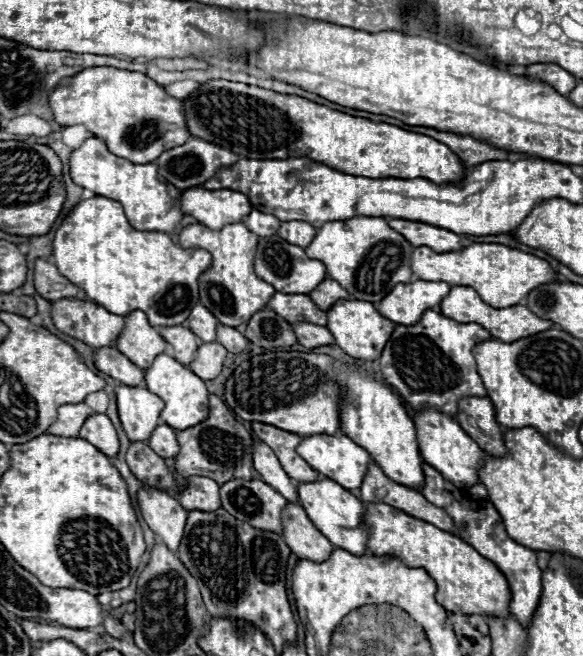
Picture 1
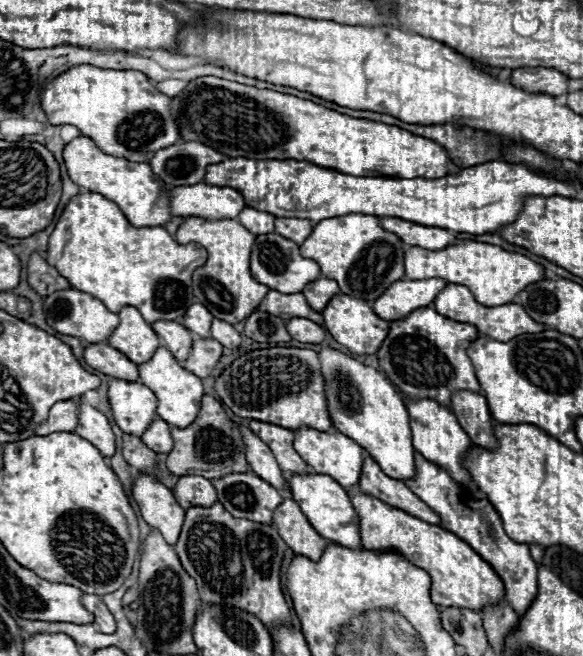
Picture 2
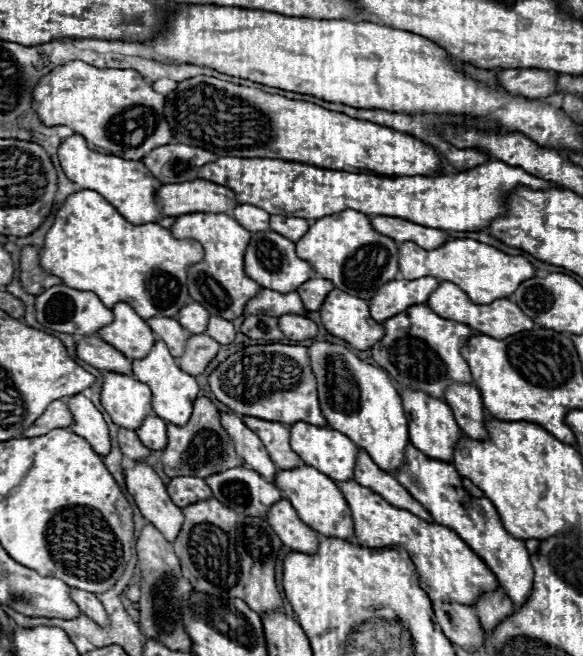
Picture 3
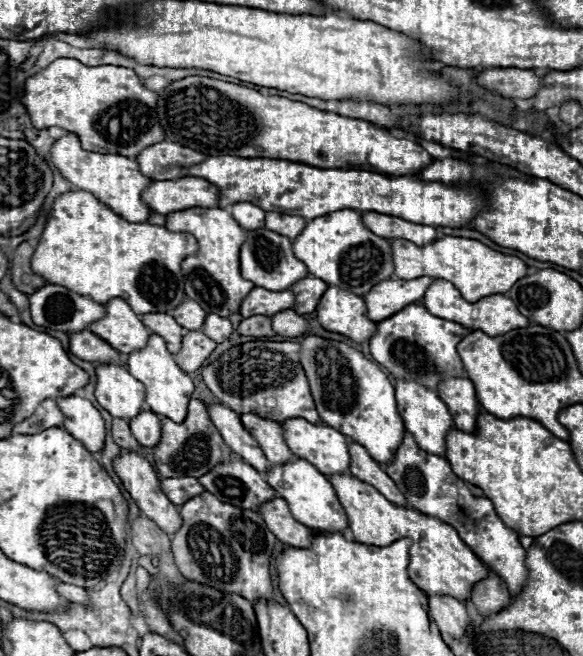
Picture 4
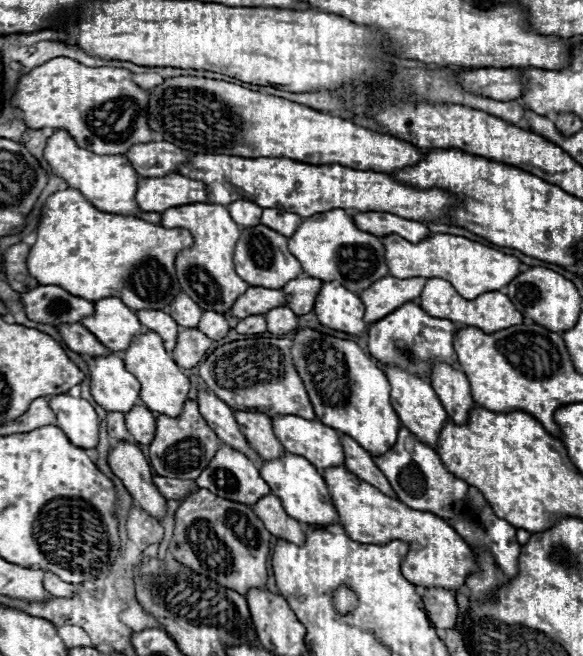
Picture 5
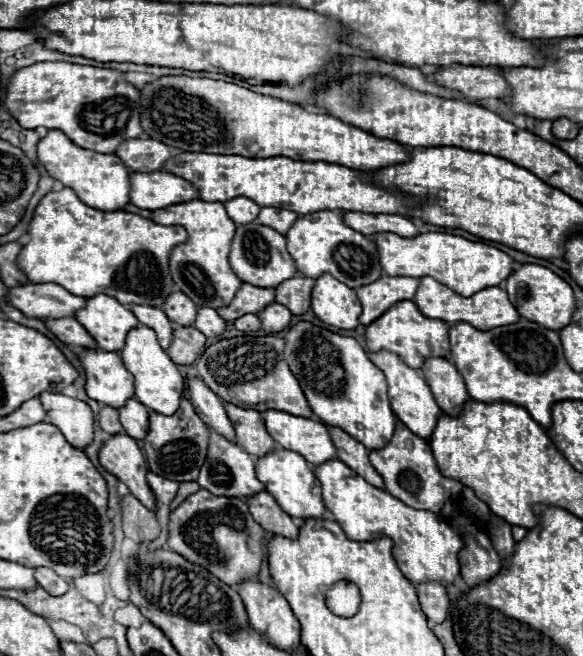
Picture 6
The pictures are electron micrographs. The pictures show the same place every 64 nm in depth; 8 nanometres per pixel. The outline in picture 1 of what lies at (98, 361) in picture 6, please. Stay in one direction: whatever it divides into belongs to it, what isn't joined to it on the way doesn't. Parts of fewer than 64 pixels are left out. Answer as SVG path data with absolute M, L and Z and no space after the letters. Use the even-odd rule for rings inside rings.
M118 384L114 388L118 418L132 442L146 442L158 426L164 402L148 388Z

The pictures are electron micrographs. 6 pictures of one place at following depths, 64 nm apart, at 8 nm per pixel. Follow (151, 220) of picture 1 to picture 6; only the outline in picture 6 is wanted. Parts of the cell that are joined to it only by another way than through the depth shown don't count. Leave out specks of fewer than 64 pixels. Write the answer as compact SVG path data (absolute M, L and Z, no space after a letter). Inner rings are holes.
M50 130L44 138L40 138L36 150L38 162L46 168L46 172L54 180L72 188L84 204L100 210L120 210L130 202L130 170L114 154L100 154L80 148L72 144L60 130Z

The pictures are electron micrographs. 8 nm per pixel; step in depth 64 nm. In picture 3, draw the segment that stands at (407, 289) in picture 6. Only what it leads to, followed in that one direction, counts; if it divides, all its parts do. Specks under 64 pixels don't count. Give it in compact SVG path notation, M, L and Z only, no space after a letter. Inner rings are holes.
M424 276L418 280L392 280L386 282L372 298L370 298L370 316L376 322L384 322L414 304L426 304L428 296L440 284L438 278Z

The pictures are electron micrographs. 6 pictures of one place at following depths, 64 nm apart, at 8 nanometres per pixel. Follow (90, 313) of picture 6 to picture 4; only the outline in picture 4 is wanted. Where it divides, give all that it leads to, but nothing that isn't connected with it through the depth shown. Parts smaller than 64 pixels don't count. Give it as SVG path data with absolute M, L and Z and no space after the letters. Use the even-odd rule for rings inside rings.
M112 298L102 306L106 310L104 316L100 320L88 324L88 328L98 338L108 342L114 350L118 350L122 354L130 354L132 350L140 350L140 346L144 346L144 342L152 334L142 324L140 316L134 314L122 298Z

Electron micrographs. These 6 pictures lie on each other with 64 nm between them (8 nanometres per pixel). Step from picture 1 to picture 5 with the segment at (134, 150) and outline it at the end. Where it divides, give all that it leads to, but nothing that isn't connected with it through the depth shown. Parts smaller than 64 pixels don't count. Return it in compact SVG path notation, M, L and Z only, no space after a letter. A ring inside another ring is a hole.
M54 58L48 60L36 68L32 68L28 74L20 76L16 92L12 96L12 106L22 110L22 120L28 128L40 130L40 128L58 128L66 130L80 148L92 150L94 154L124 154L124 150L130 150L136 142L150 142L152 130L148 130L148 92L138 88L132 82L132 72L124 68L90 68L82 66L76 60L70 58Z

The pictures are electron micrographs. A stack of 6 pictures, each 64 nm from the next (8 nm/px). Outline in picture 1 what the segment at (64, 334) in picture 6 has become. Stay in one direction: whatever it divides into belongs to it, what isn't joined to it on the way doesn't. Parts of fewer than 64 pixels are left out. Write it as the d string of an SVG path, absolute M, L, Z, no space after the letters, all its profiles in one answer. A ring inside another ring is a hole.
M96 348L92 354L92 362L100 372L126 386L140 386L144 382L144 370L124 358L124 354L120 354L116 348Z

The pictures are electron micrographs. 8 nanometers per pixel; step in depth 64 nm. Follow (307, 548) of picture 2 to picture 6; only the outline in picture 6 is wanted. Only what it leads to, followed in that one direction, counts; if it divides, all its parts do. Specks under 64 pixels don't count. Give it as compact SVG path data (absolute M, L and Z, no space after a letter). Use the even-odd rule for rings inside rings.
M258 492L250 498L246 498L248 510L252 518L268 532L280 534L286 538L296 538L298 536L298 524L280 510L280 506L274 502L274 498L268 492Z

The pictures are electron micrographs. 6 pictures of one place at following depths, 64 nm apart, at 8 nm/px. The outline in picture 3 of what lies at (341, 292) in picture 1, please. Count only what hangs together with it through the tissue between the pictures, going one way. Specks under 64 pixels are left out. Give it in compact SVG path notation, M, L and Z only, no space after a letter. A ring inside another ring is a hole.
M314 276L314 278L310 278L308 282L300 284L296 292L300 294L304 308L306 308L308 312L316 312L316 310L322 306L322 302L324 302L324 298L326 298L326 294L328 294L330 290L334 290L334 284L332 284L330 280L324 280L324 278Z

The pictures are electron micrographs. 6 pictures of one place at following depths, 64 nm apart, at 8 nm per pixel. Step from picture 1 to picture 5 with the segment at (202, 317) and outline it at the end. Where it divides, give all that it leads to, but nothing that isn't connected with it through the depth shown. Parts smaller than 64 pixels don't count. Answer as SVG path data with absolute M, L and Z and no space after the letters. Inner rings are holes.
M178 294L170 302L166 312L174 318L176 324L180 324L184 328L196 326L196 322L200 322L200 306L192 298L188 298L186 294Z

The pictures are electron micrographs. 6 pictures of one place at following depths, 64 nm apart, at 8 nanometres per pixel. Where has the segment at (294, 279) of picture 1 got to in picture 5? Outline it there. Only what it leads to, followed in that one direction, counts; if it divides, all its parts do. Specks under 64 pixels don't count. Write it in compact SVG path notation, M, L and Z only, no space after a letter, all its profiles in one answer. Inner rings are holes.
M264 224L242 228L234 248L234 268L238 276L250 286L264 286L264 288L276 288L276 290L302 274L300 262L288 252L286 238Z

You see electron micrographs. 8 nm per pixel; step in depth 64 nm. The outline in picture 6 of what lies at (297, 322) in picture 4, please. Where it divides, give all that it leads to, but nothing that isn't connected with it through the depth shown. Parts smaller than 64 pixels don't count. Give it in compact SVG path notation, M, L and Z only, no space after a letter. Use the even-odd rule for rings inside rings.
M268 304L264 310L258 312L260 318L260 330L264 332L282 332L290 326L292 314L282 304Z

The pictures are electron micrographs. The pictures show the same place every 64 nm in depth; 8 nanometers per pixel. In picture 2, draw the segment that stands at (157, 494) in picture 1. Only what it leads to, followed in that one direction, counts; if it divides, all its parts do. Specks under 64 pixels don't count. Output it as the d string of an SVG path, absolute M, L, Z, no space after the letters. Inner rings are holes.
M138 472L132 482L132 496L140 506L142 518L160 534L168 544L176 544L184 522L184 510L174 500L172 492L152 474Z

